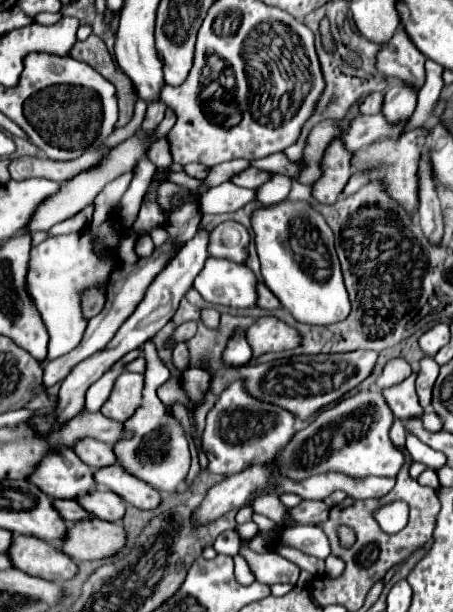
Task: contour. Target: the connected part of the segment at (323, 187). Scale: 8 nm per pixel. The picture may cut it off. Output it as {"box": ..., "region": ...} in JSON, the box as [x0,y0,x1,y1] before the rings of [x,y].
{"box":[312,141,352,203],"region":[[[334,141],[334,145],[330,145],[330,153],[326,153],[326,161],[322,161],[324,177],[312,189],[312,197],[316,201],[334,203],[338,199],[338,195],[342,193],[344,185],[348,183],[348,179],[352,175],[350,159],[352,159],[350,153],[346,153],[346,149],[342,149],[342,145],[338,145],[338,141]]]}

